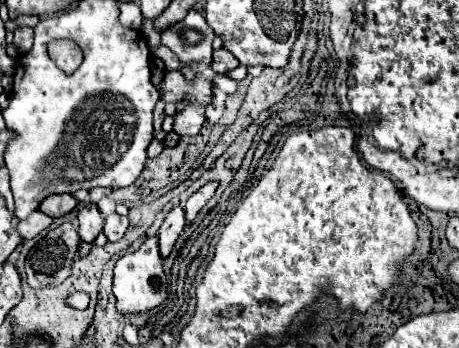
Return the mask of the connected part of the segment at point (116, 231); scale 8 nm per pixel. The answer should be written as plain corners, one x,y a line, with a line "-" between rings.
118,213
108,215
108,217
106,217
106,223
104,223
104,233
106,233
108,241
112,241
112,243
114,243
114,241
120,241
120,239
124,237
128,225
130,225
128,217
122,217
122,215
118,215

